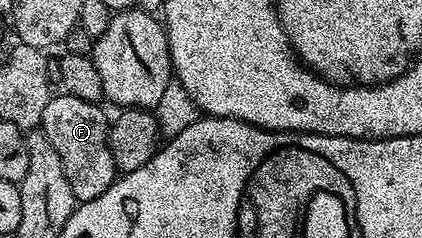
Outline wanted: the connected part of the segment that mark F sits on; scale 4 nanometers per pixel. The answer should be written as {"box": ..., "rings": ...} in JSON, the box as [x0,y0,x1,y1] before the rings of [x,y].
{"box":[41,92,117,203],"rings":[[[69,92],[56,93],[45,104],[41,128],[49,136],[49,144],[57,151],[61,159],[61,168],[65,168],[65,180],[73,188],[76,203],[97,200],[105,188],[109,188],[117,177],[113,156],[109,148],[109,114],[102,105],[86,102]]]}

